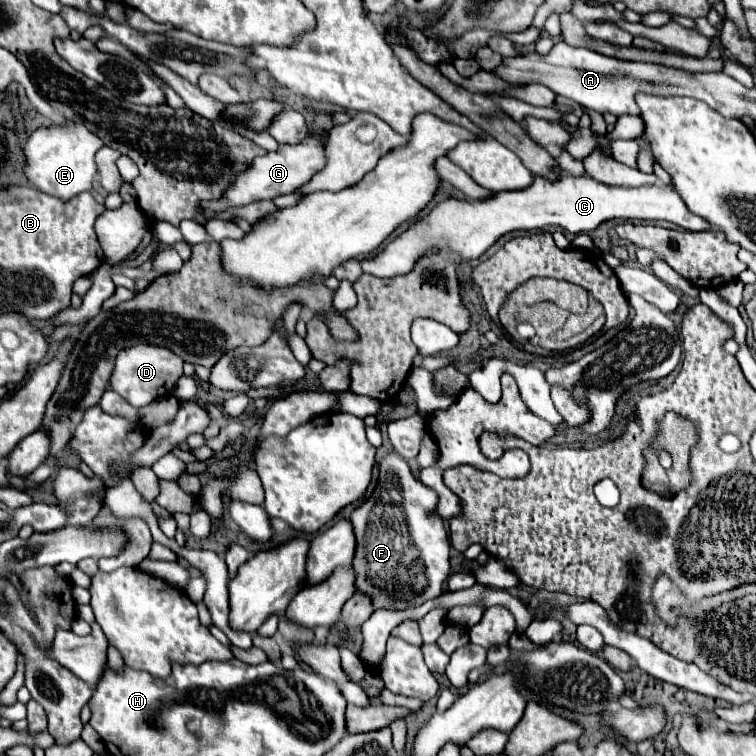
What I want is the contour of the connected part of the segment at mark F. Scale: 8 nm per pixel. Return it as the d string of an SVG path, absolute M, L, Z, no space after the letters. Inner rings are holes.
M386 454L380 462L380 476L372 496L360 504L352 514L352 526L356 534L356 556L354 568L358 572L356 586L366 592L374 600L374 610L378 608L410 608L420 606L426 600L434 600L444 592L444 582L450 574L448 564L448 534L444 528L444 520L436 512L436 492L424 486L414 478L408 462L396 454Z

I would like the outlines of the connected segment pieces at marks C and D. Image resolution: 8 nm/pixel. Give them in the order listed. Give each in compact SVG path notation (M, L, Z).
M564 174L558 182L548 182L544 178L534 178L532 186L514 192L496 192L482 202L462 202L444 200L440 202L428 218L410 226L408 232L392 240L386 250L374 260L362 260L362 272L390 278L412 270L412 264L428 250L438 246L448 246L460 256L460 260L470 260L482 256L500 236L514 230L540 230L542 226L560 226L572 234L586 234L596 230L606 220L666 220L674 222L686 230L712 230L708 220L688 212L684 200L672 186L640 186L640 188L612 188L600 184L588 176L576 178Z
M138 344L132 348L122 350L116 356L116 366L112 372L112 390L118 392L130 406L142 408L154 400L168 398L174 392L174 384L182 376L182 360L172 354L168 348L152 346L152 344Z

